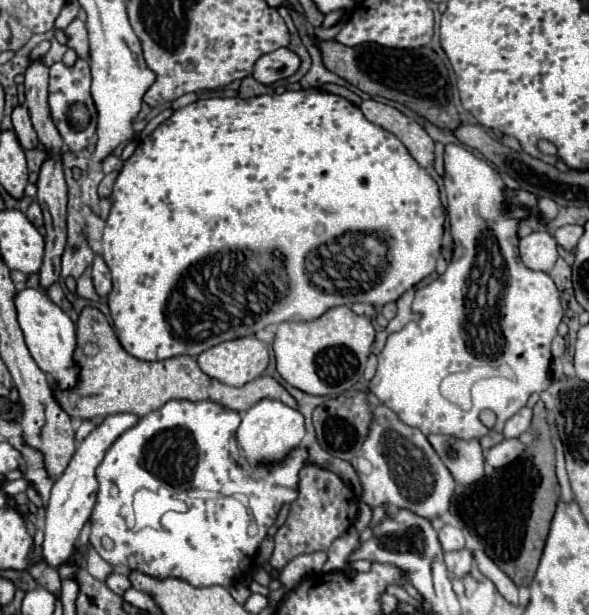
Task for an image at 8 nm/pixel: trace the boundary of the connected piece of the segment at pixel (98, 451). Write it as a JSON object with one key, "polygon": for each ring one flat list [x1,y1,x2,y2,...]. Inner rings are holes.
{"polygon":[[117,413,117,415,107,415,103,421,97,423,97,427,81,441,77,447,73,459,69,461,67,469,63,475,55,481,51,489,51,499,47,505,45,513,45,541,43,541,43,557,51,567,59,567,61,563,69,561,75,549,75,541,79,537,79,531,83,525,89,521,95,499,97,499,97,479,95,479,95,469,103,461,105,451,115,443,115,439,131,429,139,421,137,415,133,413]]}

